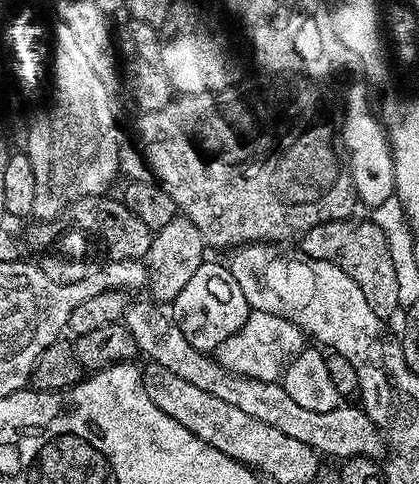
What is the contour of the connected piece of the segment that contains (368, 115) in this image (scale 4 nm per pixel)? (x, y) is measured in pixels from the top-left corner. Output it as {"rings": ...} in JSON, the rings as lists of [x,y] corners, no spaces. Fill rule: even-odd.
{"rings":[[[354,83],[346,91],[346,120],[340,123],[340,143],[348,160],[352,185],[357,202],[372,209],[376,205],[384,205],[384,201],[395,198],[394,158],[390,148],[390,139],[386,136],[385,126],[370,108],[370,101],[365,97],[366,87],[362,83]]]}

